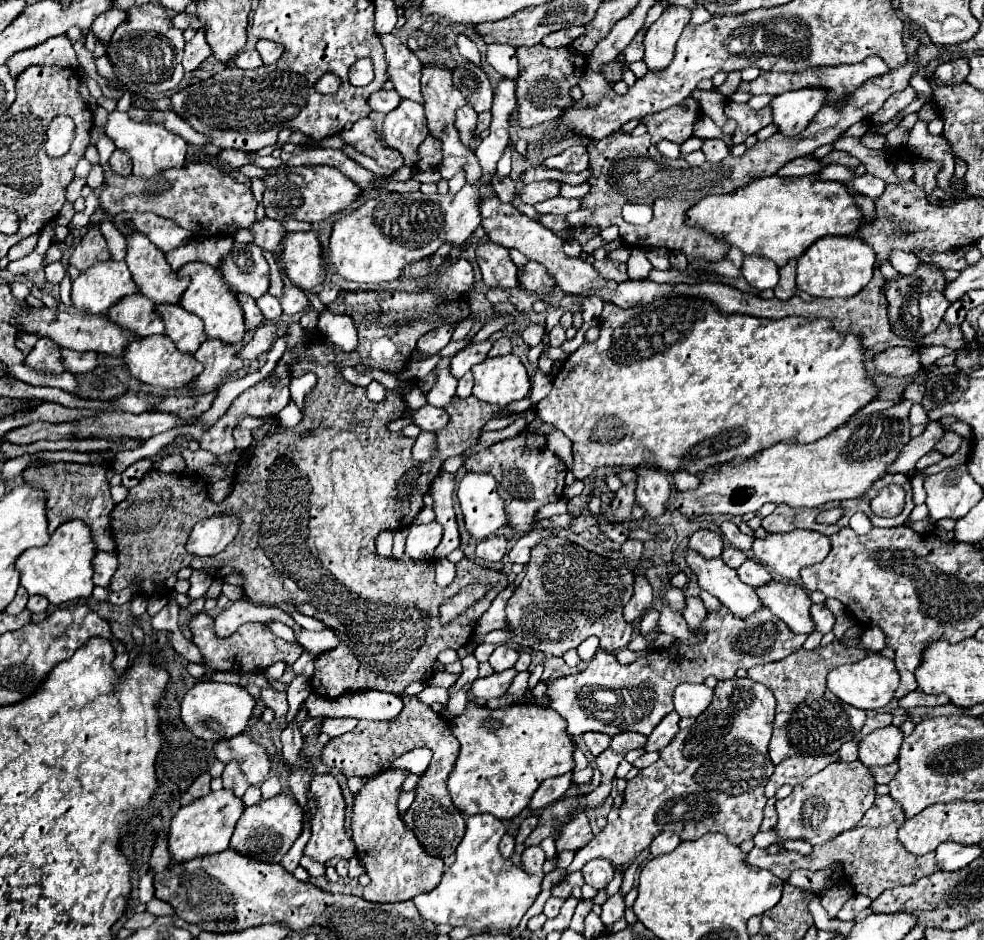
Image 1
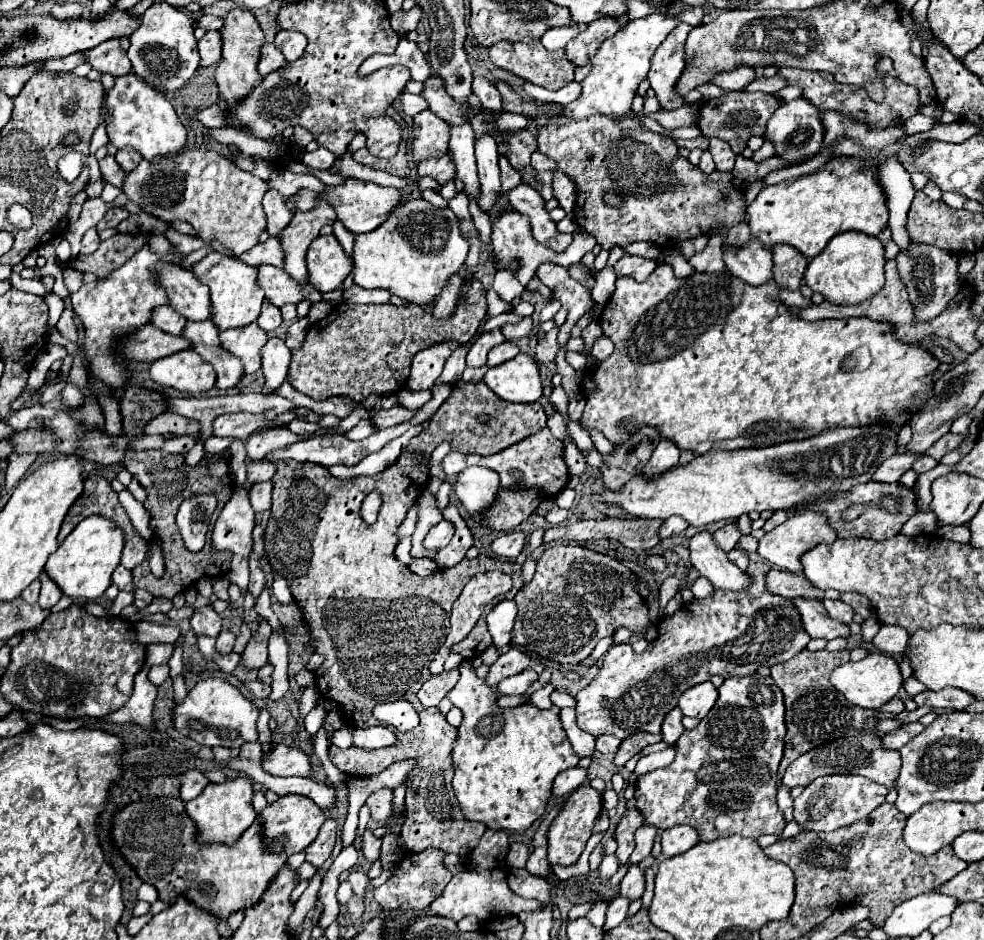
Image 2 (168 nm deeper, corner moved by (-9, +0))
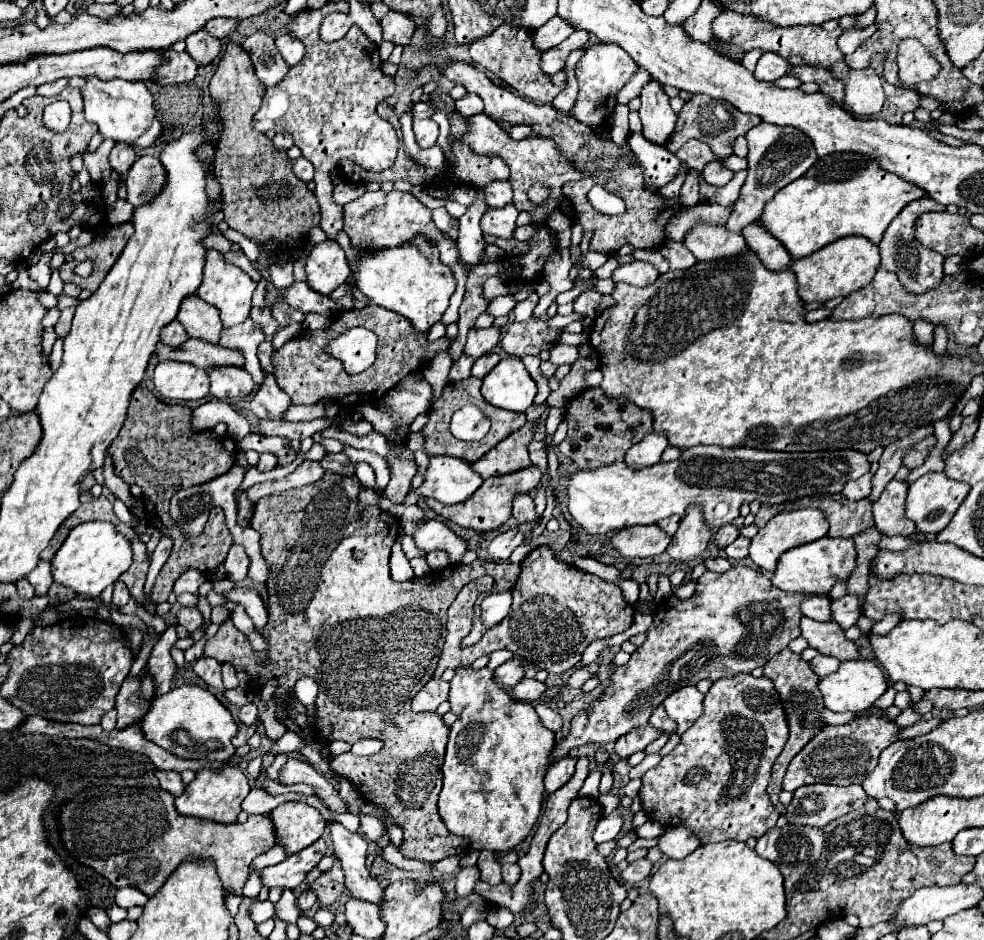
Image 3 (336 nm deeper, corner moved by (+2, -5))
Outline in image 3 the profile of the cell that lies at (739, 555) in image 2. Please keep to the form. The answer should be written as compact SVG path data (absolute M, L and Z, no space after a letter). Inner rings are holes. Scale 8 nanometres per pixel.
M714 557L714 559L704 559L704 567L706 567L708 571L716 571L716 573L724 573L724 571L728 571L728 567L730 567L730 561L728 561L728 559L724 559L724 557Z

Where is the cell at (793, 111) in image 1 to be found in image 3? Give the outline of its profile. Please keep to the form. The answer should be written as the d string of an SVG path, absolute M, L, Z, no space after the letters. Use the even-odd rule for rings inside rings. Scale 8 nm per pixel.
M760 123L758 127L752 127L746 133L746 139L748 139L748 157L746 157L748 159L748 177L742 185L740 199L736 201L734 210L726 222L726 227L738 234L748 223L756 221L762 215L764 205L768 201L772 201L772 197L780 189L784 189L794 179L802 177L818 159L812 141L800 129Z

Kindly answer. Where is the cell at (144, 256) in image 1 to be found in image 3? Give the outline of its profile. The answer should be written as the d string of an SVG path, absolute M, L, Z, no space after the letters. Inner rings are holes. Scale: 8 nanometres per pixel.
M194 295L194 299L186 299L184 305L180 305L178 321L184 325L190 337L196 337L214 345L220 341L222 321L218 317L218 311L216 307L204 303L198 295Z

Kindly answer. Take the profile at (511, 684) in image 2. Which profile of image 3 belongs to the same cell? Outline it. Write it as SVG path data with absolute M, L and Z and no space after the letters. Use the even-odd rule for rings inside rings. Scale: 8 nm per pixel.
M522 679L514 689L514 697L520 699L520 701L538 701L542 699L542 695L546 693L548 685L546 683L540 683L536 679Z

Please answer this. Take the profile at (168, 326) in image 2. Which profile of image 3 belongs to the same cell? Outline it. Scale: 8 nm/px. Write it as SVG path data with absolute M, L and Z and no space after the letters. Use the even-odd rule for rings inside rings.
M172 321L168 327L164 327L164 331L162 331L162 343L164 345L180 347L186 341L188 341L188 335L186 335L184 327L180 325L180 321Z

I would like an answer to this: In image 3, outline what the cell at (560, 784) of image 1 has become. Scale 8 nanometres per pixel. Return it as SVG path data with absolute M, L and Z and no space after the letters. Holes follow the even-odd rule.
M568 755L560 761L554 761L546 771L546 779L544 779L546 793L560 789L574 775L574 765L576 765L576 757L572 757L572 755Z

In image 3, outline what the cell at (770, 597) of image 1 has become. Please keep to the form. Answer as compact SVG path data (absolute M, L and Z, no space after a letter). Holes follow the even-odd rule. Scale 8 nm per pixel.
M804 617L802 619L802 637L808 641L808 645L822 655L836 657L840 661L850 661L850 659L860 659L856 643L848 641L844 637L844 631L836 621L832 623L820 623L814 619Z

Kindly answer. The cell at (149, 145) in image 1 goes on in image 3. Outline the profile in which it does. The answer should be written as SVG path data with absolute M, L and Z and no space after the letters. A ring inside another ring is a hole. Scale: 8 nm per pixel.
M88 77L86 85L82 87L84 95L84 113L90 123L100 127L104 139L124 141L136 149L152 147L162 133L162 125L156 119L156 109L152 105L152 95L146 89L144 81L124 81L124 79L110 79L100 81L96 77Z

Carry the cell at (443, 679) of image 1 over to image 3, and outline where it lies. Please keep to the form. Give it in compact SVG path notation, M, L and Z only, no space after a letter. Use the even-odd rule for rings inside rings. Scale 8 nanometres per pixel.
M494 651L494 653L490 653L490 663L488 663L488 669L496 669L496 667L500 667L502 663L506 663L508 659L512 659L514 655L510 653L510 651Z

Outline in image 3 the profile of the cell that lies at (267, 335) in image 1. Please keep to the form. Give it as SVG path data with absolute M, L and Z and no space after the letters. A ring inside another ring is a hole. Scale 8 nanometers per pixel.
M266 375L266 381L260 385L254 401L248 403L248 409L258 419L282 419L290 405L292 399L278 387L272 375Z

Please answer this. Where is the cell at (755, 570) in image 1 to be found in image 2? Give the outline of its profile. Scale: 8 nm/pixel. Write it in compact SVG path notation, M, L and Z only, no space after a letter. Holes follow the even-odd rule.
M769 570L765 576L765 586L773 594L779 594L783 598L795 598L795 596L809 596L823 600L823 590L811 586L807 578L785 572L785 570Z

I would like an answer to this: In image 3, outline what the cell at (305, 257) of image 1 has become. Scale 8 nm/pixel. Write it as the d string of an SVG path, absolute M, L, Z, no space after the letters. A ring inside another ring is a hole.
M326 239L310 251L310 257L306 261L306 273L308 285L314 291L330 295L350 277L352 271L344 249L334 239Z

